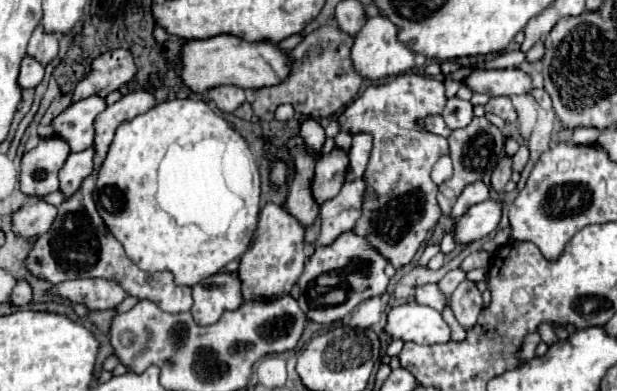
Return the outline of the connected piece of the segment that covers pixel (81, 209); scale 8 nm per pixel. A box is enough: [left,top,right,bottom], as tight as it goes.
[27,173,193,313]

